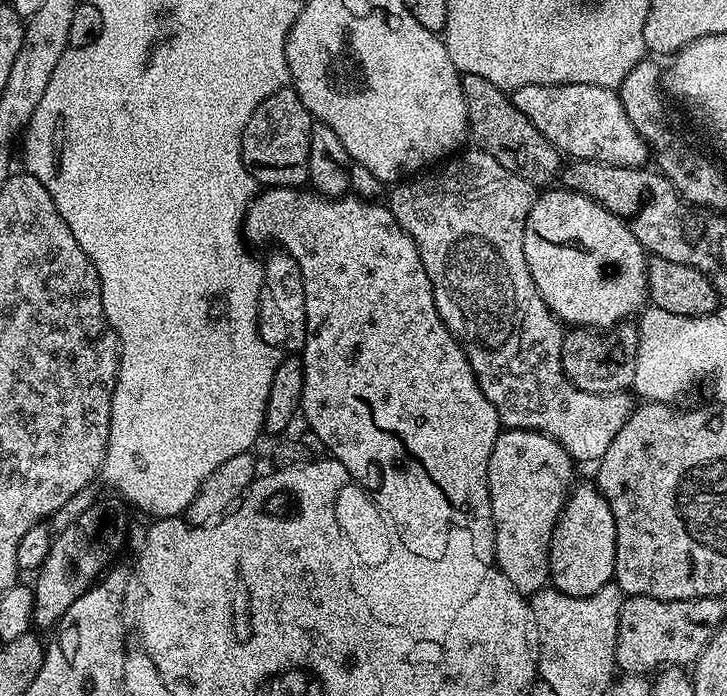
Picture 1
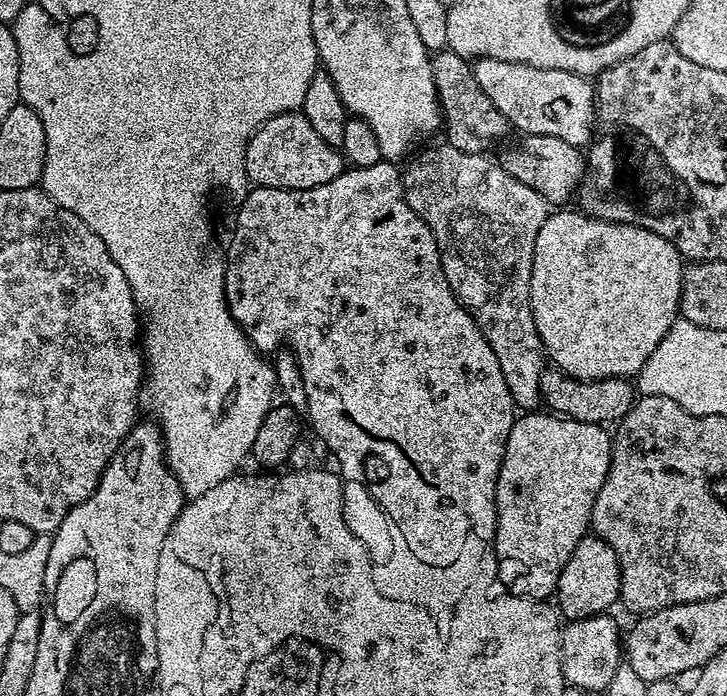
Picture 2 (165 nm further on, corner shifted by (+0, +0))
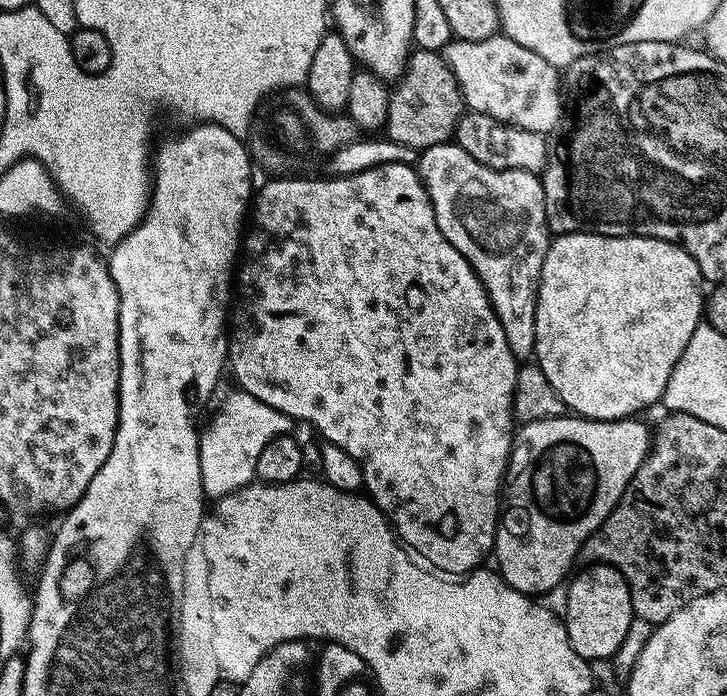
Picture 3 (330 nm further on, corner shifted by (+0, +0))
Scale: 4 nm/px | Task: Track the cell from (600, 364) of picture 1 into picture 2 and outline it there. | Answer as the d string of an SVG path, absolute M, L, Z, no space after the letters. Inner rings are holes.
M548 366L540 375L540 399L543 407L557 416L587 424L612 426L630 411L638 399L638 393L633 381L623 376L601 380L576 380L560 368Z

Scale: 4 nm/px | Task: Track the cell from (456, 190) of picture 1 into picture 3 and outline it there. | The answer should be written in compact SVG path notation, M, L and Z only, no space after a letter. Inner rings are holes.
M454 142L423 149L414 167L420 173L420 180L434 206L438 230L442 230L446 242L450 242L450 246L454 246L454 250L458 250L458 254L462 254L478 274L496 316L502 322L502 330L506 330L510 350L517 358L531 357L536 351L536 295L540 289L542 262L550 243L543 179L526 170L494 170L490 166L482 166L482 162L470 158L470 154Z

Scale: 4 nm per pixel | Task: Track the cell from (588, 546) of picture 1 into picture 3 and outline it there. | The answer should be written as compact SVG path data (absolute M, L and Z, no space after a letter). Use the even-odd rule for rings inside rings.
M597 562L581 569L581 572L577 571L566 584L568 597L564 600L562 619L566 626L568 641L570 646L574 646L574 650L578 650L583 660L608 662L622 646L634 617L630 586L624 575L609 564Z

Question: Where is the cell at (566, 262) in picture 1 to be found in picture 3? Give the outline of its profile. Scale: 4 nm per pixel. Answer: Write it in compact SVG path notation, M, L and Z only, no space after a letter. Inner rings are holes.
M567 232L565 236L556 236L549 243L546 258L542 262L534 318L534 360L540 365L542 374L550 378L550 386L554 386L558 398L562 398L569 413L583 416L586 420L627 420L640 414L643 408L648 408L651 404L659 405L663 401L666 382L670 382L670 374L674 366L678 366L678 358L682 358L682 350L686 350L686 342L690 342L690 334L694 334L694 330L702 323L705 312L705 278L698 270L698 262L694 262L694 258L690 258L690 254L686 254L686 250L680 245L649 236L603 236L600 232Z

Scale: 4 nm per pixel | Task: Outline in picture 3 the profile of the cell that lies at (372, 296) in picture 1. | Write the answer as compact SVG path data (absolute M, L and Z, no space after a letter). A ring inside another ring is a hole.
M387 164L386 166L378 166L366 170L362 174L354 174L353 176L332 176L328 180L300 180L304 178L272 178L264 189L257 191L254 196L254 211L250 216L250 231L247 233L246 239L242 244L242 259L238 264L238 291L235 293L234 311L230 316L230 335L228 338L228 359L227 367L230 369L230 376L237 380L239 391L254 394L254 398L258 398L258 402L266 402L266 406L274 406L274 410L282 410L282 414L292 417L293 421L300 422L305 420L308 424L320 428L321 437L325 441L333 443L334 446L342 447L351 458L356 459L364 475L364 485L367 495L373 504L380 507L381 512L388 517L389 521L394 525L395 532L403 539L406 546L418 554L430 554L431 557L437 558L438 548L436 548L436 538L426 536L428 532L436 532L434 524L438 522L440 516L444 516L446 512L454 510L454 498L458 498L458 518L462 522L464 516L464 524L470 524L472 530L472 544L470 548L474 548L474 554L480 554L482 550L494 550L490 546L490 542L496 542L496 529L500 523L500 514L502 511L502 489L506 484L506 472L503 467L496 468L493 472L483 472L480 468L455 468L452 464L444 464L444 460L500 460L507 461L512 454L512 445L514 443L514 413L512 411L512 403L516 397L516 374L518 371L518 358L510 350L510 342L506 342L506 330L502 330L502 322L497 318L494 306L478 274L470 266L470 262L466 258L462 258L462 254L458 254L458 250L454 250L454 246L450 246L450 242L446 242L446 238L442 234L442 230L438 230L438 222L434 218L434 206L428 197L428 191L425 190L424 184L420 180L420 173L410 164Z

